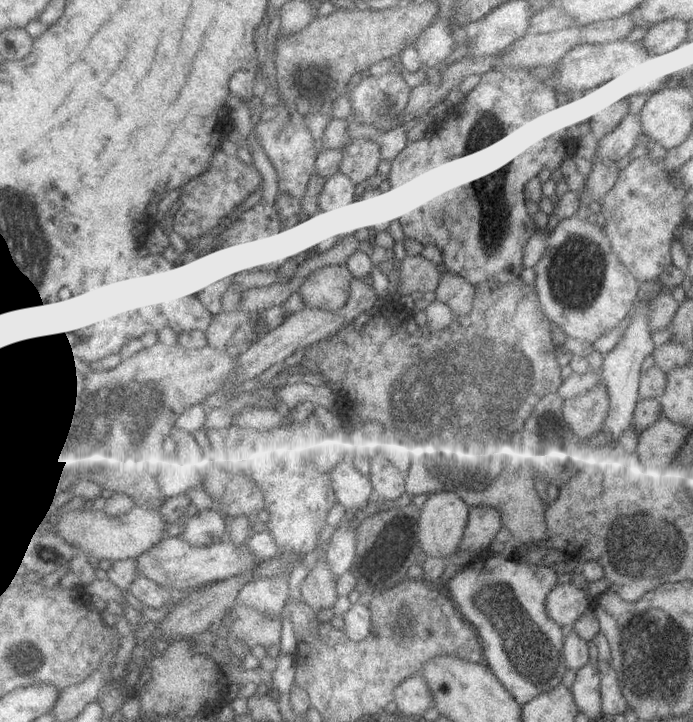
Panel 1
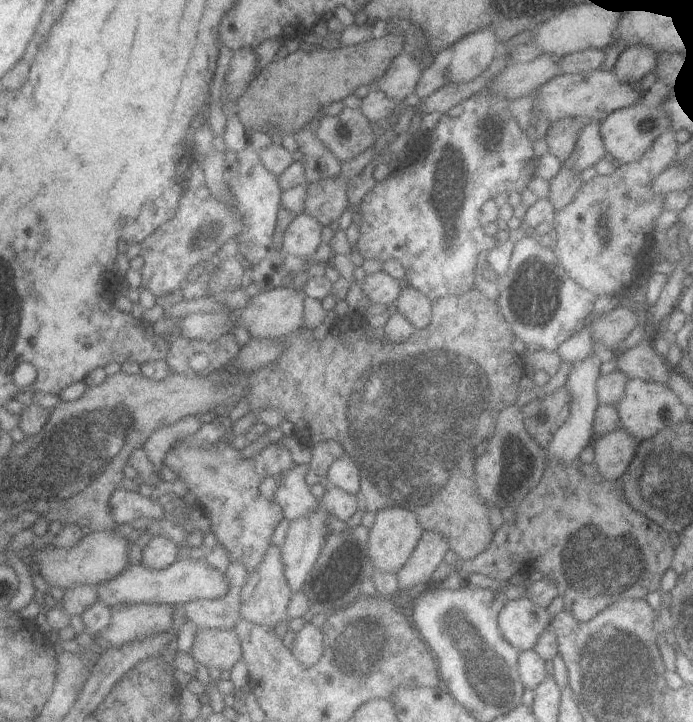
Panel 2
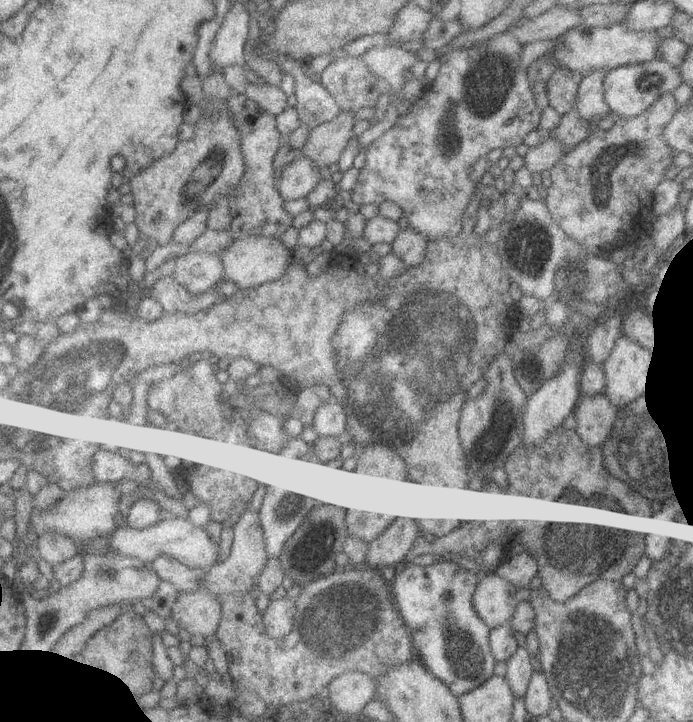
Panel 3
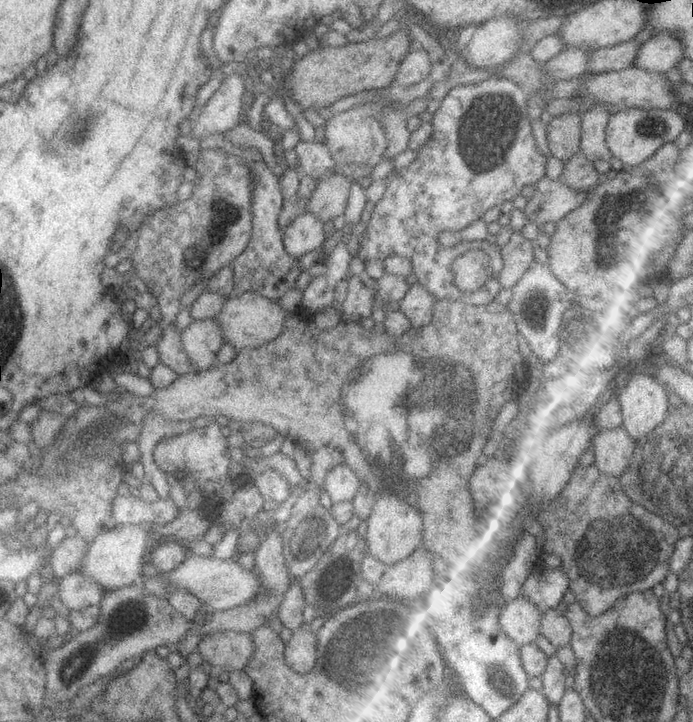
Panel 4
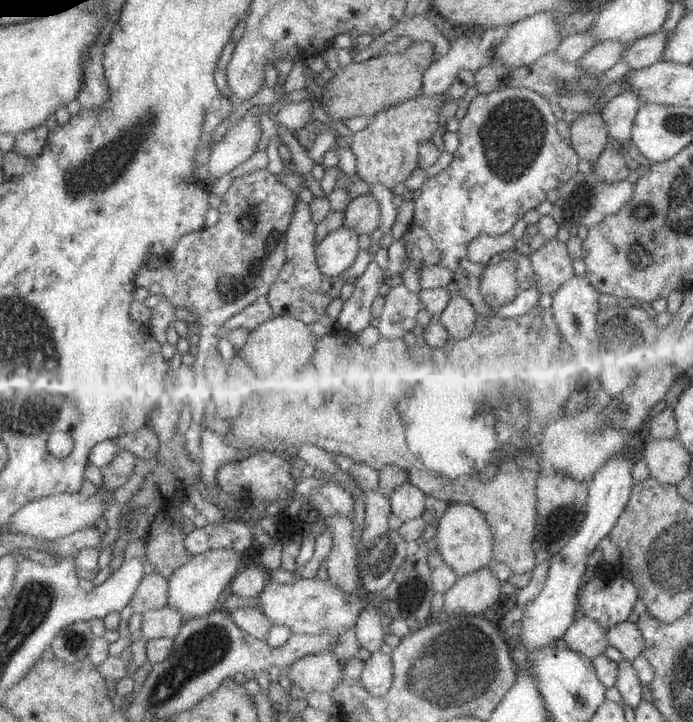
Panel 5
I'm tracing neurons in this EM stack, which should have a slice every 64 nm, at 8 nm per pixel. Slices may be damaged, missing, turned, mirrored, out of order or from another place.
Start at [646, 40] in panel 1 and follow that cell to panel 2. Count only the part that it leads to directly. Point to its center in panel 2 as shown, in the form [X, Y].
[635, 63]

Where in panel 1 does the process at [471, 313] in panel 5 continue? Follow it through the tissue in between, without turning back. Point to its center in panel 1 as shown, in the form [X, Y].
[455, 290]

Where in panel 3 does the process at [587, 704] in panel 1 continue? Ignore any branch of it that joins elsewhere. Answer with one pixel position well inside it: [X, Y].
[518, 669]

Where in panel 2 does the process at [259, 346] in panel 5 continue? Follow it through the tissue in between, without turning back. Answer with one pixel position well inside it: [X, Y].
[275, 314]

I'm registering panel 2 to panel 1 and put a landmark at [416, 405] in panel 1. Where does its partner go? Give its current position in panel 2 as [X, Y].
[375, 424]

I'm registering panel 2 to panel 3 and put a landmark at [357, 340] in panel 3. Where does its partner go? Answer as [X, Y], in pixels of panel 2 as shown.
[369, 397]

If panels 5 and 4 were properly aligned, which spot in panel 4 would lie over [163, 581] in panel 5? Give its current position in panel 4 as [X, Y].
[91, 546]

